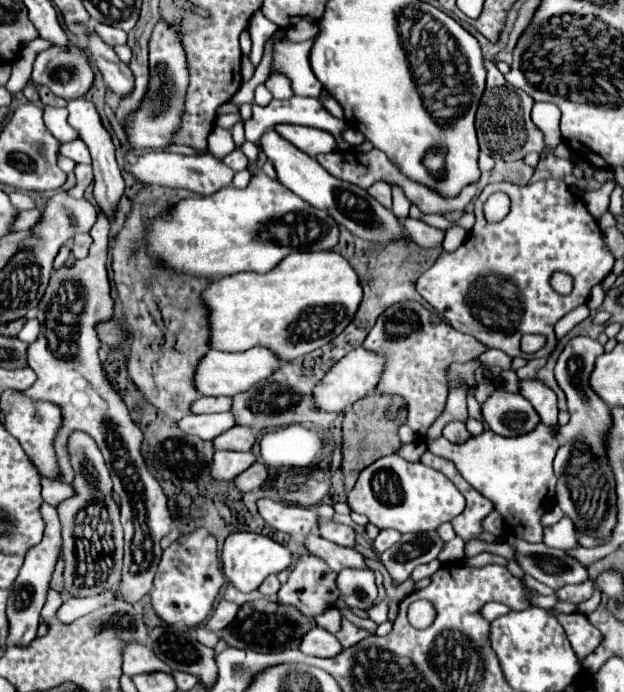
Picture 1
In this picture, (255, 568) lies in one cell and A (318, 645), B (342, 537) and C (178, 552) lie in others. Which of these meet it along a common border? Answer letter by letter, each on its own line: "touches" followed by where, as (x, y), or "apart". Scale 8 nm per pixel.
A: apart
B: apart
C: touches (222, 569)

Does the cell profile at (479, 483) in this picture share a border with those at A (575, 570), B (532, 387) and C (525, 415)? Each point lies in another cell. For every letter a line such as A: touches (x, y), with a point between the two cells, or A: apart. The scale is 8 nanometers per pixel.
A: touches (527, 540)
B: touches (549, 425)
C: touches (513, 436)

